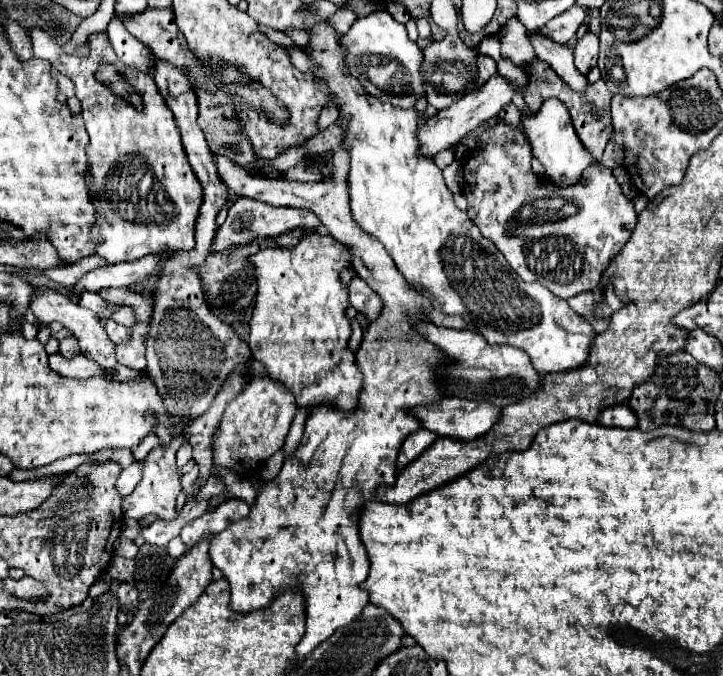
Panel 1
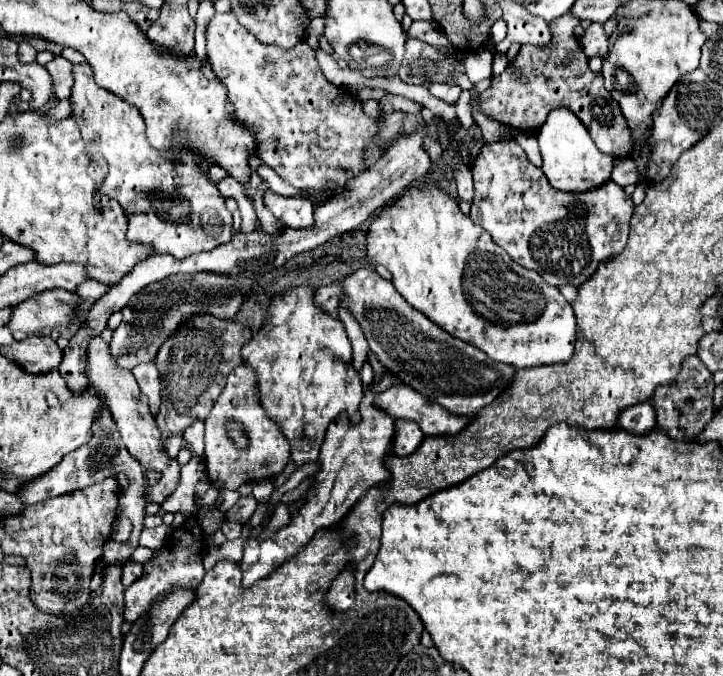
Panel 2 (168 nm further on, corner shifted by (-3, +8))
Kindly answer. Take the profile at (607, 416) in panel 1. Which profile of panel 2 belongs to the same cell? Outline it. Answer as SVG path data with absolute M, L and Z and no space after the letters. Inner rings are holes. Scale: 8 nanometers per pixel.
M638 403L638 405L632 405L624 411L620 411L618 415L618 425L622 429L628 429L632 433L648 433L654 429L654 423L656 421L656 415L652 413L652 405L648 403Z

